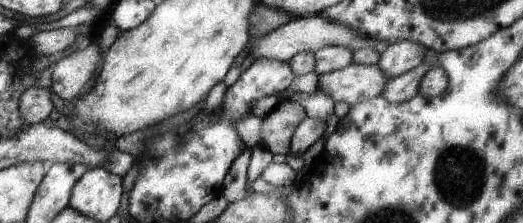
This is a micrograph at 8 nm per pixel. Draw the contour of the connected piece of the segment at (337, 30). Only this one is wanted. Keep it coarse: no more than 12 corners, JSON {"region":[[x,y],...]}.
{"region":[[318,16],[296,17],[254,39],[246,63],[287,62],[298,52],[341,45],[352,52],[388,46]]}

